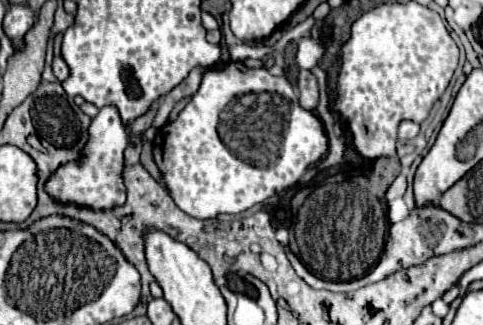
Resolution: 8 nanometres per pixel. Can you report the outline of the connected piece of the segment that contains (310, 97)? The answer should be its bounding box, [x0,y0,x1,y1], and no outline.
[298,70,318,110]

